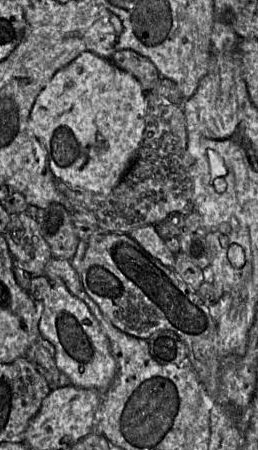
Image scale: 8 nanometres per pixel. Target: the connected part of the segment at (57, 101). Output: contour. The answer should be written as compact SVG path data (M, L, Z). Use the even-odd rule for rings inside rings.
M84 51L56 72L38 94L29 111L32 117L28 126L43 145L50 169L57 180L90 193L109 194L119 184L138 153L143 141L146 113L146 92L140 82L110 59Z

